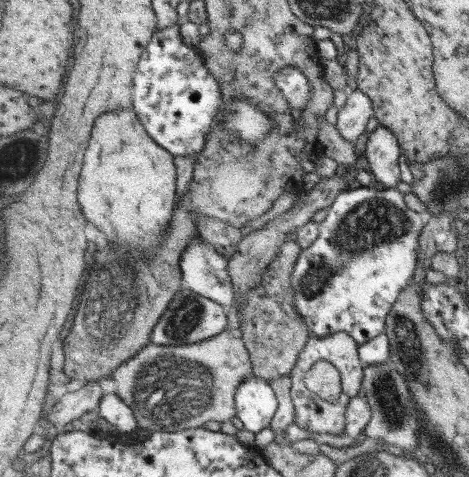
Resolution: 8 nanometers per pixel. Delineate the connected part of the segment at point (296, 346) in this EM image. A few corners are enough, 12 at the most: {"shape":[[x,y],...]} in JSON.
{"shape":[[288,239],[243,297],[253,373],[290,376],[313,331],[295,308]]}

